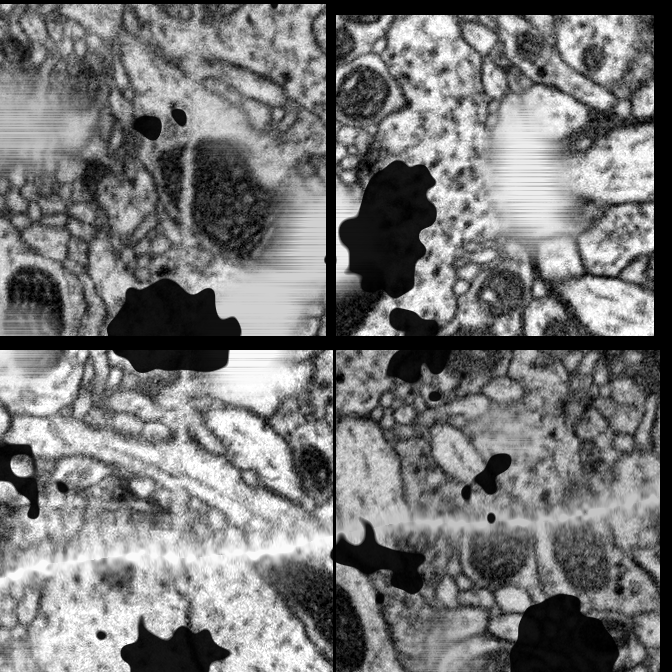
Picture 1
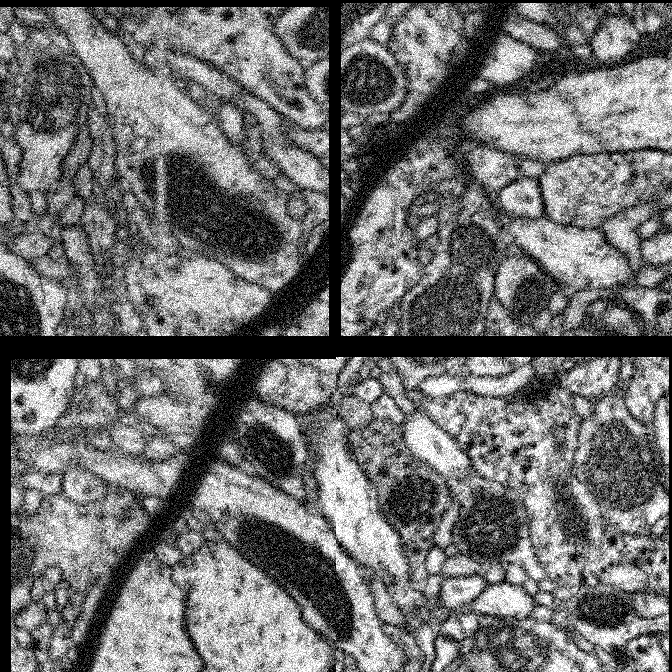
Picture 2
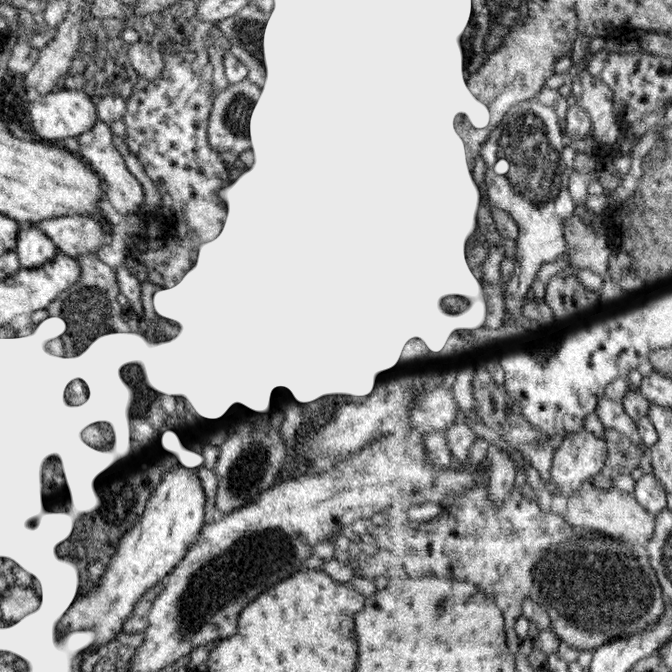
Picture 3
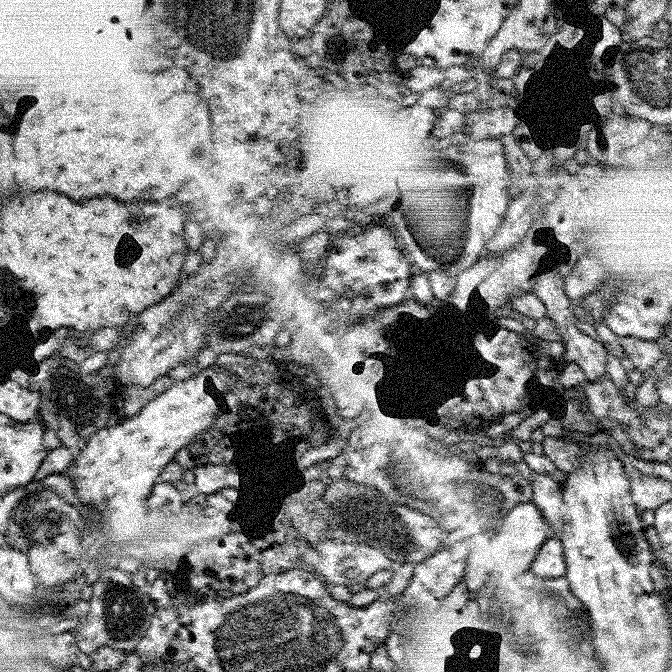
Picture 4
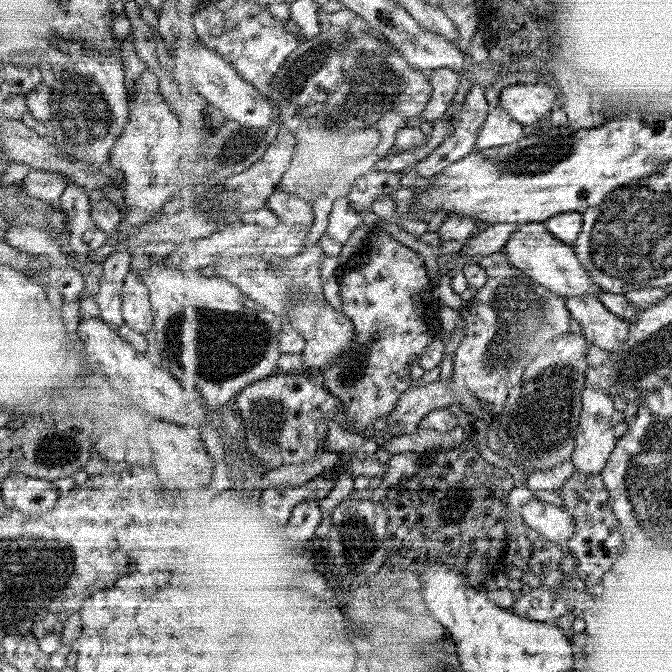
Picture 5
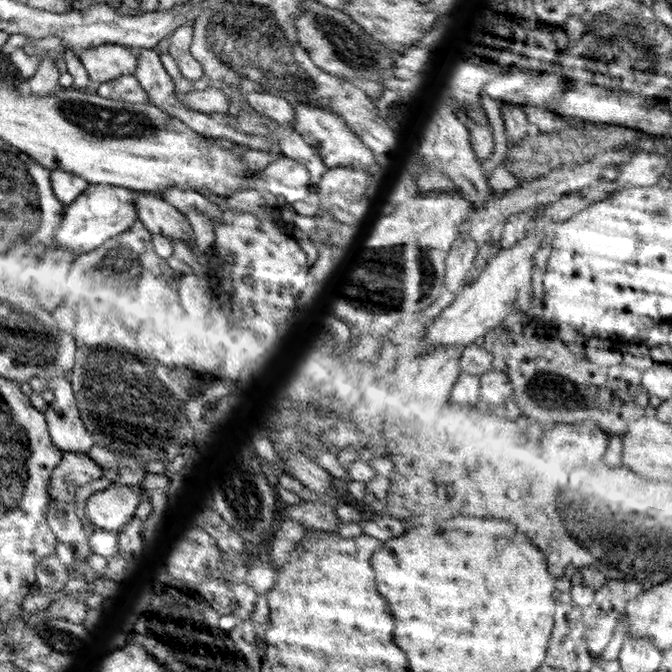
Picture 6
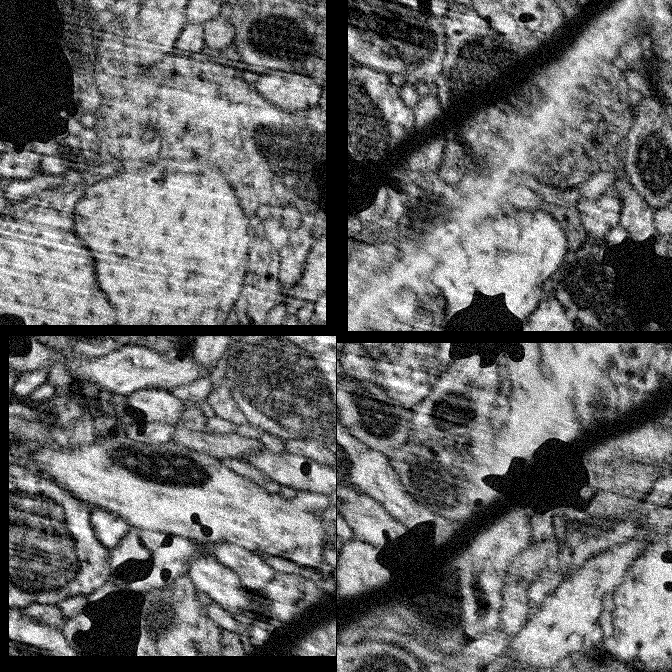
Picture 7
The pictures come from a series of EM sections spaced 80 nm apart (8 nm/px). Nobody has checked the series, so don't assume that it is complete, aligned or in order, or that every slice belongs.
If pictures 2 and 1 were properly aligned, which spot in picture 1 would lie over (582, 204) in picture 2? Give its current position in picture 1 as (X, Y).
(616, 255)

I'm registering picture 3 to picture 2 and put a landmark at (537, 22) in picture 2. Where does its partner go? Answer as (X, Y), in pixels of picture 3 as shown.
(23, 76)

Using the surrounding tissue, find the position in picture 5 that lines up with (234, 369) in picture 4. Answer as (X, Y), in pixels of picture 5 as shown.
(399, 533)

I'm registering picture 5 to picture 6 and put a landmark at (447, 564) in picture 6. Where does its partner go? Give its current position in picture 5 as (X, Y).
(178, 618)

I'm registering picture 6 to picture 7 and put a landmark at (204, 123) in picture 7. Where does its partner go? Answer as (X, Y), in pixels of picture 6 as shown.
(504, 480)

